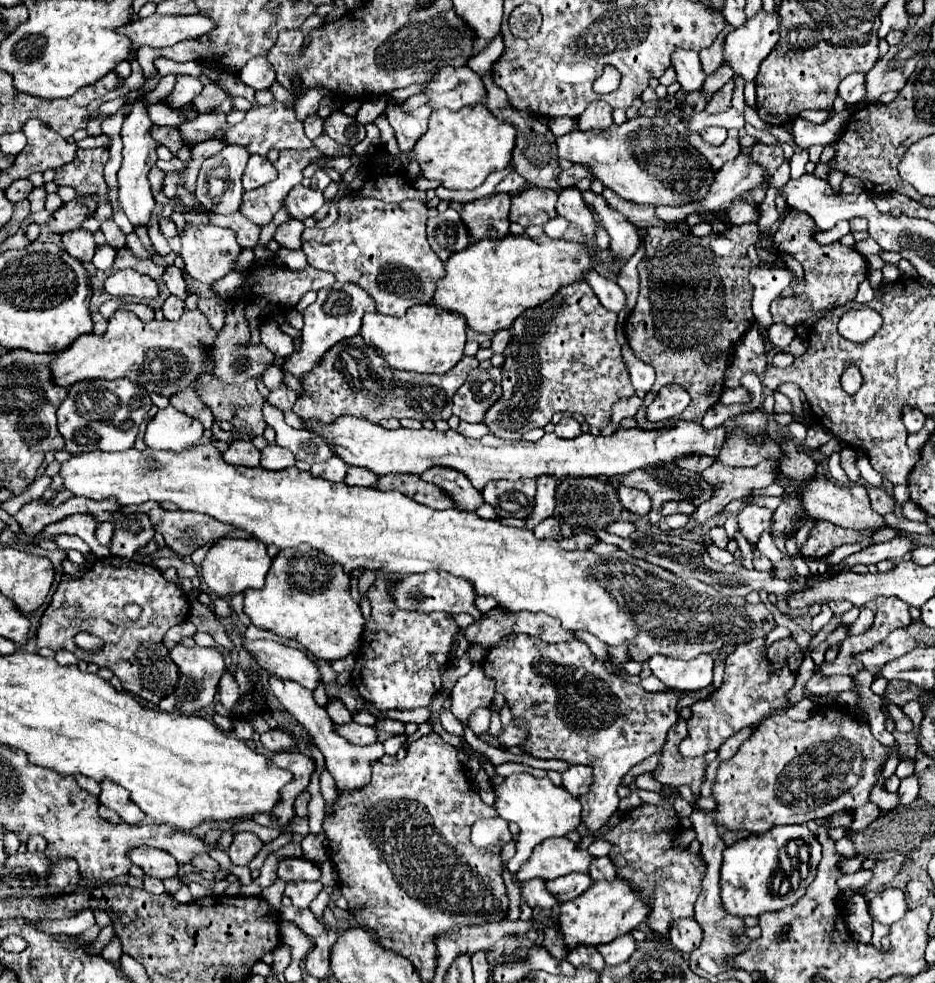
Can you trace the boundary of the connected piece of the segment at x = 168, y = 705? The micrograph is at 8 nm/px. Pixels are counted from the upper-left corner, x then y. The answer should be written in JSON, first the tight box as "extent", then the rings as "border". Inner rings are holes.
{"extent":[158,644,226,716],"border":[[[182,644],[174,646],[170,650],[170,658],[178,664],[180,668],[180,682],[178,682],[178,690],[170,696],[166,696],[164,700],[160,700],[158,708],[164,712],[176,712],[176,714],[184,714],[190,716],[194,712],[198,712],[200,708],[206,708],[214,702],[216,696],[216,688],[218,682],[226,670],[224,666],[224,656],[216,650],[216,648],[200,648],[200,646],[192,646],[186,648]]]}

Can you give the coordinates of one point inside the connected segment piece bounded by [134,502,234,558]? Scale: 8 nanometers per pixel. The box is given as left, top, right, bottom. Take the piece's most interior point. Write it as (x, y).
(183, 532)

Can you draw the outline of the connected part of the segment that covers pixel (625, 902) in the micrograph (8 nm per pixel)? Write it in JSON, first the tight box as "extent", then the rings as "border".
{"extent":[560,878,648,950],"border":[[[616,878],[614,882],[594,882],[586,894],[580,894],[578,898],[570,902],[560,904],[560,932],[564,936],[566,948],[574,950],[578,946],[600,946],[608,944],[614,938],[630,932],[638,924],[642,924],[648,916],[648,906],[638,898],[638,894],[624,882],[622,878]]]}

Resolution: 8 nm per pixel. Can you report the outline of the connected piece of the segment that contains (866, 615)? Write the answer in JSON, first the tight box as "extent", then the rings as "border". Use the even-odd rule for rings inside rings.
{"extent":[848,608,874,635],"border":[[[860,608],[860,614],[857,620],[848,627],[848,632],[850,635],[860,635],[863,634],[874,622],[873,612],[867,608]]]}

